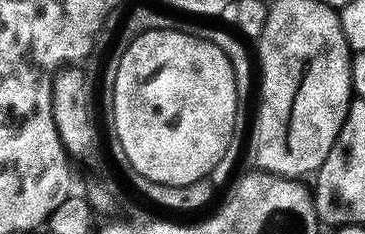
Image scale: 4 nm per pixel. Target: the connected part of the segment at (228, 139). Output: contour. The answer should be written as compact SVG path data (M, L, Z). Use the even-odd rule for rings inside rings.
M165 28L164 30L148 30L140 34L126 49L120 52L119 69L116 72L114 91L114 132L121 146L124 146L124 154L131 163L133 171L139 172L145 178L157 184L171 184L172 186L184 186L188 182L196 182L213 173L214 167L224 157L224 152L232 148L234 144L234 123L238 120L238 95L236 94L236 74L232 70L232 62L220 46L208 42L199 36L193 36L187 32L181 32L179 28Z

